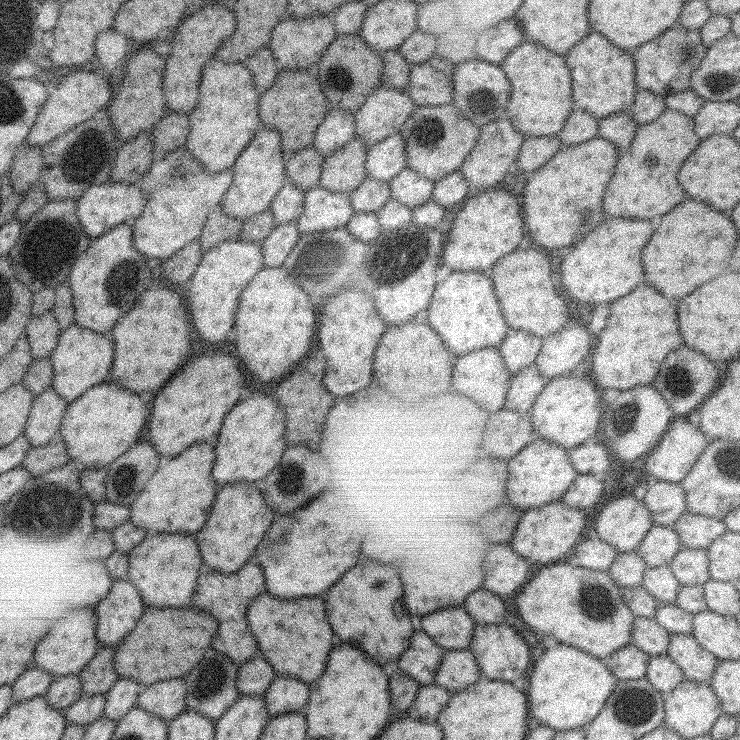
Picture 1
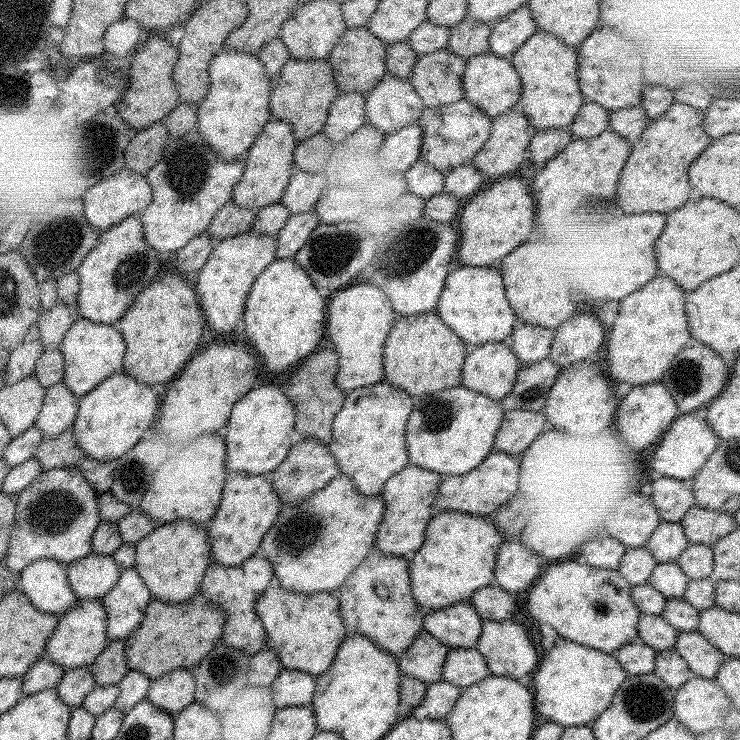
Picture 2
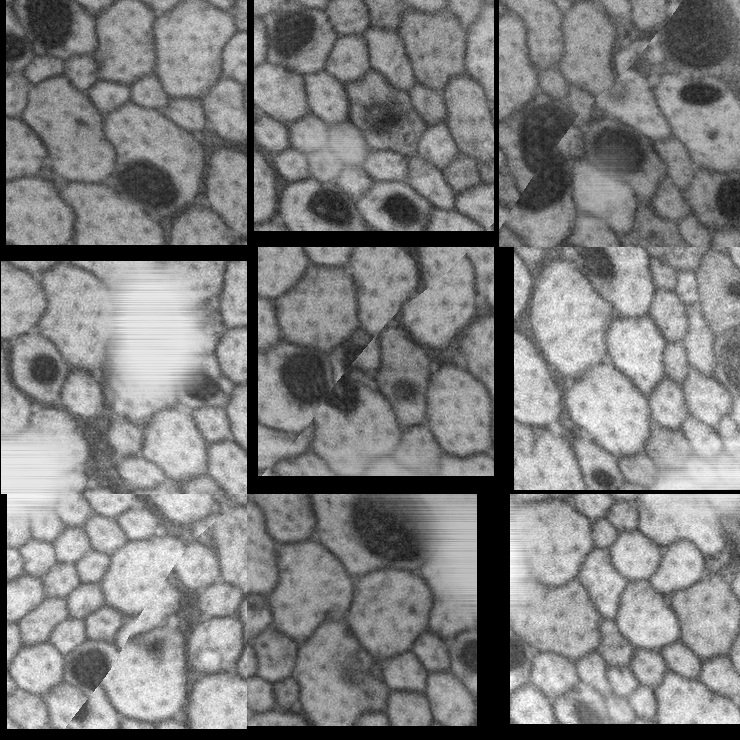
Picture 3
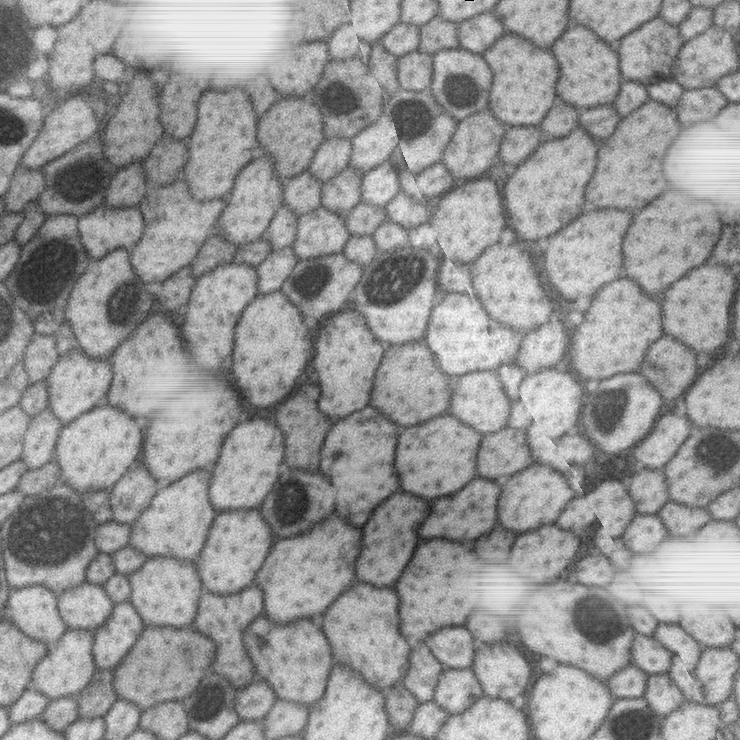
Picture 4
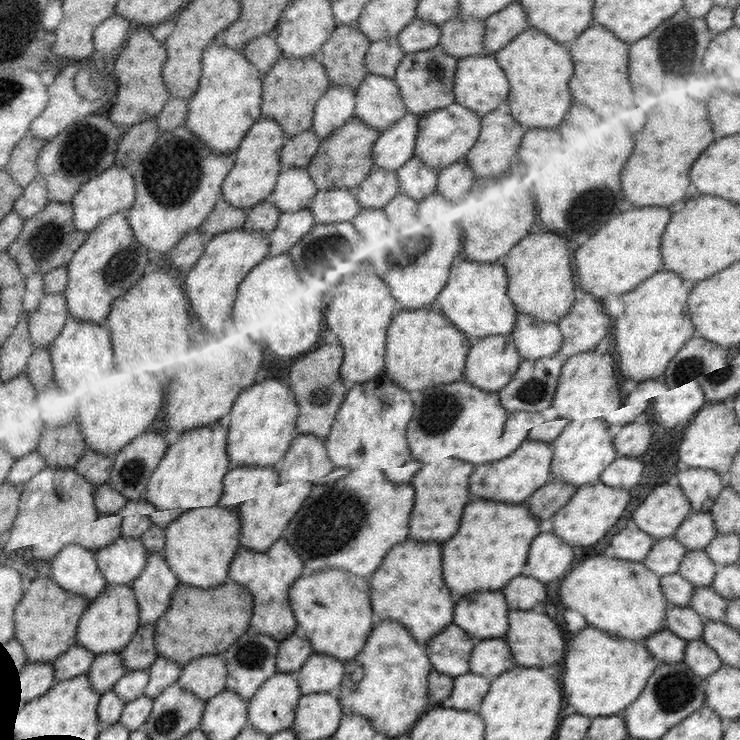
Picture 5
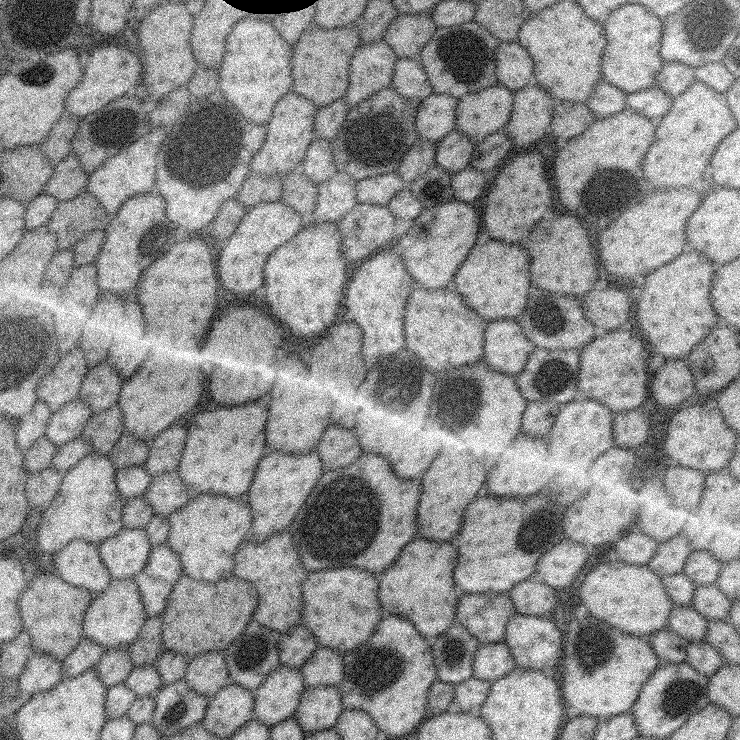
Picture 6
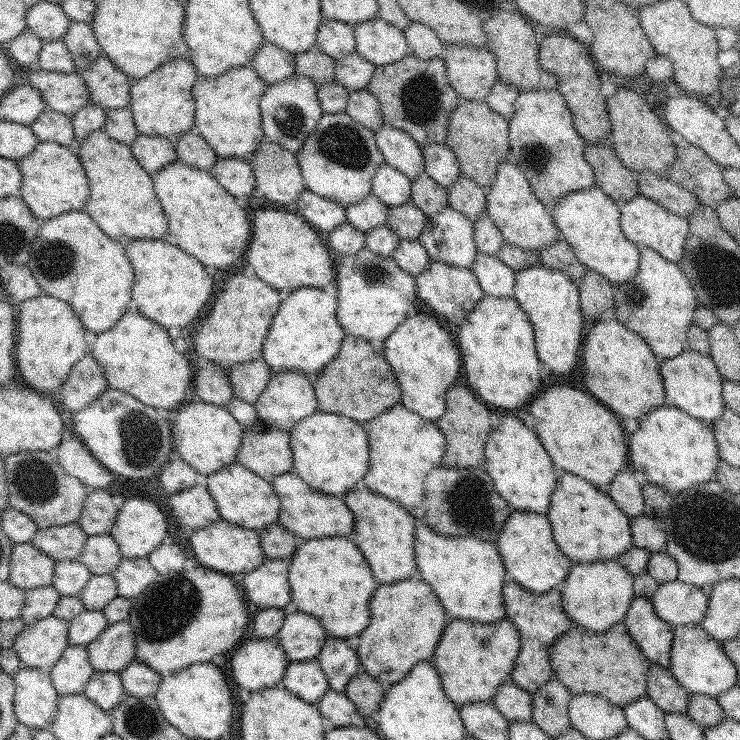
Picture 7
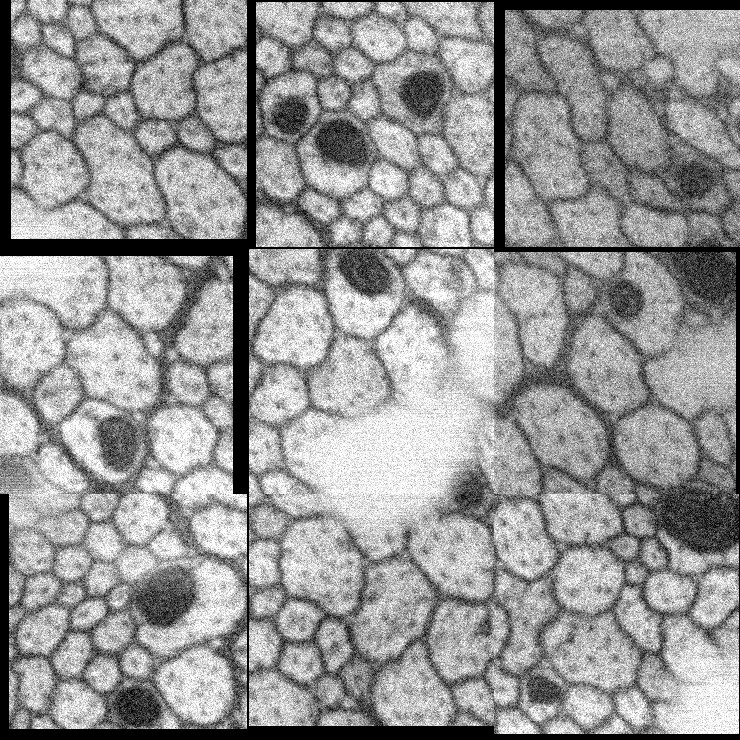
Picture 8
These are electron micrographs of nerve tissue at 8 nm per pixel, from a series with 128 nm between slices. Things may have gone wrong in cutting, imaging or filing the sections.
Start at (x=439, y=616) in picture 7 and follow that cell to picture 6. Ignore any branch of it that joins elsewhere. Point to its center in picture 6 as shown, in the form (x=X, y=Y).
(x=419, y=588)

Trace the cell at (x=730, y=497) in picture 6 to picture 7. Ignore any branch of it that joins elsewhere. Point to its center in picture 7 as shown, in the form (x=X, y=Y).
(x=66, y=543)

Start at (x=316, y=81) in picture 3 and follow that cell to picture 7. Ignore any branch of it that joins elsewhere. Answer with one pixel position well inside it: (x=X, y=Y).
(x=393, y=188)

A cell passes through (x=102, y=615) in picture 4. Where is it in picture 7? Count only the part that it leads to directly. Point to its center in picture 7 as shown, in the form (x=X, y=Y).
(x=681, y=606)

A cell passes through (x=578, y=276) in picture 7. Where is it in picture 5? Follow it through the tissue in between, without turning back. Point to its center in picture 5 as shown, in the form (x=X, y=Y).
(x=223, y=217)

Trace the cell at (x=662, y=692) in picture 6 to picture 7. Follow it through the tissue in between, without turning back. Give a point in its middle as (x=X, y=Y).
(x=140, y=722)

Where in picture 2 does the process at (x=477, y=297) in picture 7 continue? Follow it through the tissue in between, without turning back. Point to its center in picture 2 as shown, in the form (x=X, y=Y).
(x=334, y=254)

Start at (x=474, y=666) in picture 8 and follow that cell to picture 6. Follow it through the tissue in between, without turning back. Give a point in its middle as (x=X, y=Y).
(x=341, y=609)

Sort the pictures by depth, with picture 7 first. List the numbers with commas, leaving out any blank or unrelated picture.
7, 8, 4, 1, 2, 5, 3, 6

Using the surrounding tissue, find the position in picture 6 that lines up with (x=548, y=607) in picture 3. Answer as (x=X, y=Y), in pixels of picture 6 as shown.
(x=205, y=613)

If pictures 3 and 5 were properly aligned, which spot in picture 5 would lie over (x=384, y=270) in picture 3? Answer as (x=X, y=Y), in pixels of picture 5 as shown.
(x=369, y=302)

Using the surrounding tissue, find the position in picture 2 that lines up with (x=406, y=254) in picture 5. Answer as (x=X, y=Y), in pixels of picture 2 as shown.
(x=415, y=256)

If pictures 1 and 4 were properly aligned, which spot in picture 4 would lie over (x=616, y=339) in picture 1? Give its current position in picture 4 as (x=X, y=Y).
(x=608, y=323)

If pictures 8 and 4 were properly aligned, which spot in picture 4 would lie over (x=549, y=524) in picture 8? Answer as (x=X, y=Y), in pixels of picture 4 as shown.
(x=197, y=546)

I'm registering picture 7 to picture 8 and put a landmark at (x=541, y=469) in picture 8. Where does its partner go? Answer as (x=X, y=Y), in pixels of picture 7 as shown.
(x=545, y=464)

